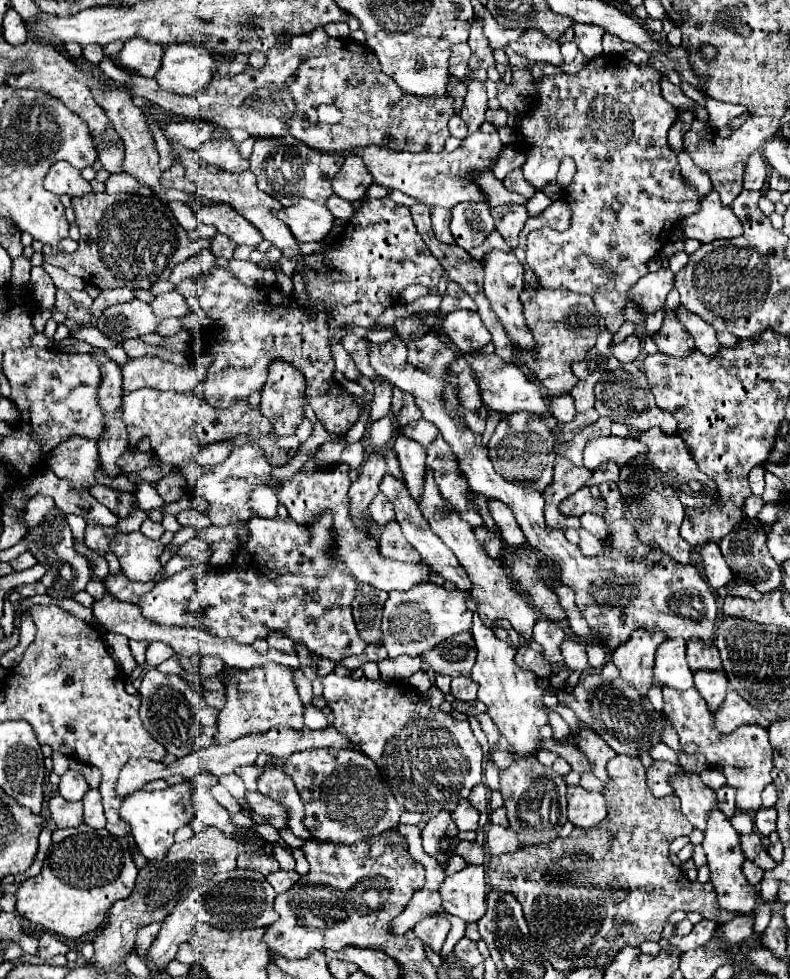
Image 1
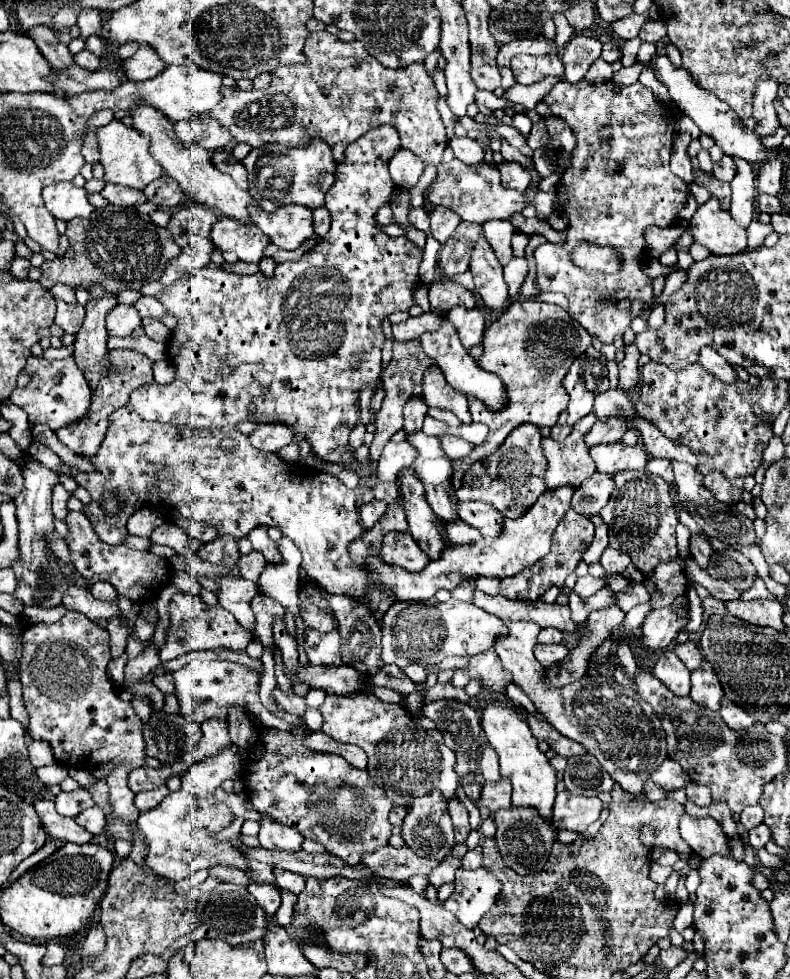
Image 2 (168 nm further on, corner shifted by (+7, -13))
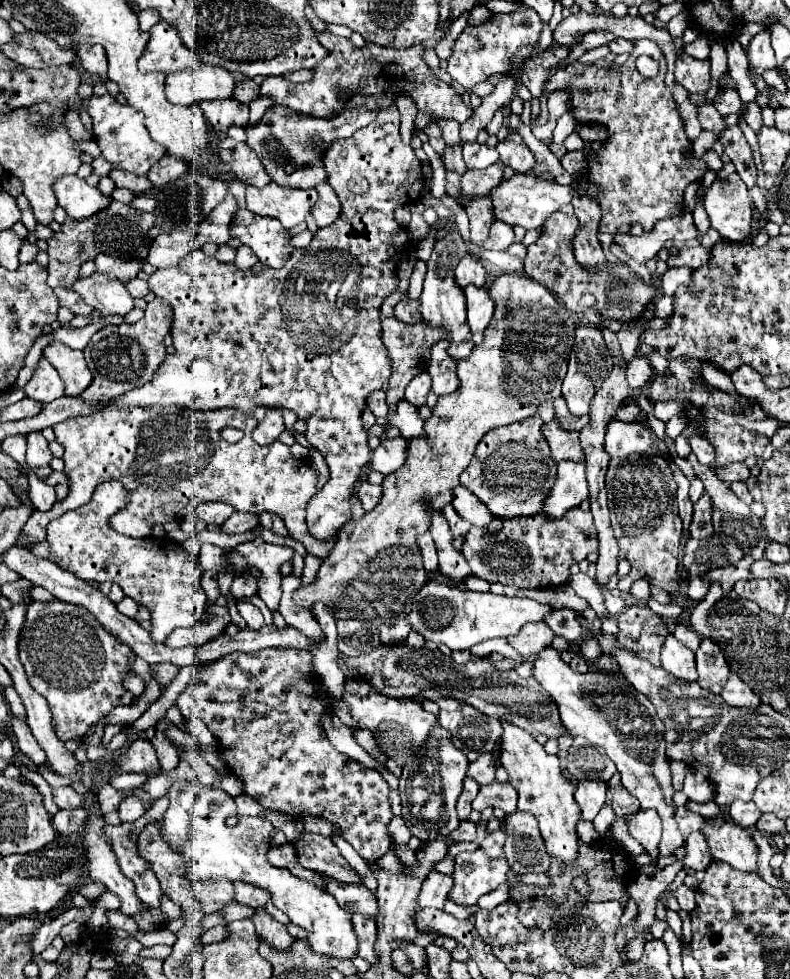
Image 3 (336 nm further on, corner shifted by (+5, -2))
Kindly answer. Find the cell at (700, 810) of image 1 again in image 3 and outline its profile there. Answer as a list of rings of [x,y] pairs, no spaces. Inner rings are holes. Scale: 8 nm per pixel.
[[[706,819],[702,833],[706,835],[708,847],[716,861],[728,863],[738,871],[758,871],[758,847],[740,825],[734,825],[730,821],[726,821],[724,825],[714,825],[712,819]]]

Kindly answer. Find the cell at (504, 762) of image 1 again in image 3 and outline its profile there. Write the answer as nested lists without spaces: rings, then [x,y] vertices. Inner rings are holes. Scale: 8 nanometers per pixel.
[[[490,783],[490,785],[484,785],[480,787],[474,803],[472,803],[472,809],[474,811],[482,811],[486,807],[500,807],[504,813],[514,813],[516,811],[516,799],[518,799],[518,793],[512,785],[502,785],[502,783]]]

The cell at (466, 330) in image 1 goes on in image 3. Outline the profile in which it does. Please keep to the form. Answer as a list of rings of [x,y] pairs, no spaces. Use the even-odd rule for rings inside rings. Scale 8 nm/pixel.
[[[466,287],[464,289],[466,299],[468,299],[468,325],[470,331],[484,331],[492,319],[494,313],[494,301],[488,295],[488,287]]]

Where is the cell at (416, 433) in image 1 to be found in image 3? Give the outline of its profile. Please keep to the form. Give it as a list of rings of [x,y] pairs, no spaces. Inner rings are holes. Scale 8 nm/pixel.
[[[386,439],[380,443],[378,449],[370,455],[370,467],[382,475],[394,473],[398,467],[402,467],[406,461],[406,439]]]

